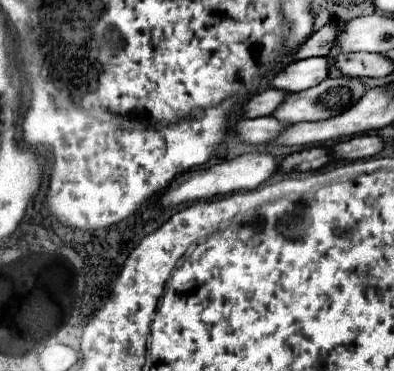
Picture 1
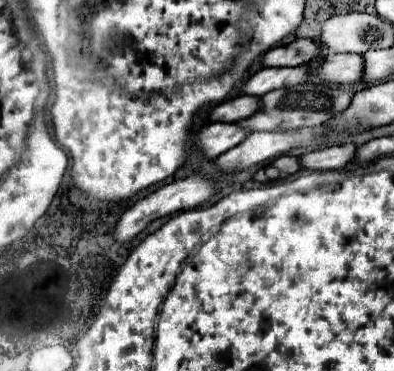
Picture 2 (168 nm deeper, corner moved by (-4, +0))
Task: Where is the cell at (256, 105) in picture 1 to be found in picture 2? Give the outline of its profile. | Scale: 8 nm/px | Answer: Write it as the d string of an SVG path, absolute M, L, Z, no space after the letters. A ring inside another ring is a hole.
M239 95L229 101L215 105L209 113L209 121L223 121L223 123L237 123L245 117L251 117L259 107L259 97Z

